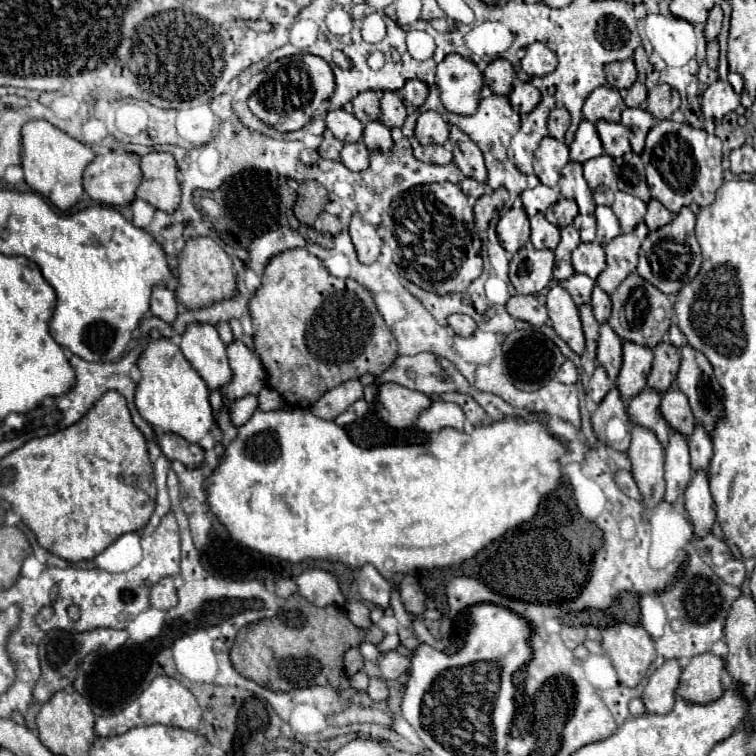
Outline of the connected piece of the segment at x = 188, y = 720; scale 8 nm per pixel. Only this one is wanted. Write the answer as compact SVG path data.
M160 675L126 709L122 709L120 713L108 715L108 717L98 717L96 725L94 725L94 733L98 737L116 737L120 733L126 733L128 729L140 727L140 725L168 725L168 727L178 727L178 729L188 729L188 731L198 733L200 719L202 719L202 709L200 709L196 697L176 679Z

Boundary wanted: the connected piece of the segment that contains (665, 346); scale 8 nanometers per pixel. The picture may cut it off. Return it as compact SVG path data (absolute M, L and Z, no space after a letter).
M660 343L654 347L654 363L648 375L648 387L656 389L658 393L666 393L678 373L680 367L680 349L672 347L670 343Z

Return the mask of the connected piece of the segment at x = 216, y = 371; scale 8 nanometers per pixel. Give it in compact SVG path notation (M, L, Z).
M200 321L190 323L182 333L180 349L210 389L218 389L230 381L232 371L228 367L226 345L214 325Z

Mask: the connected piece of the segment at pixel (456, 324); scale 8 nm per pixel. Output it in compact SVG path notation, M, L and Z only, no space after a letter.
M450 315L450 317L448 317L448 325L450 325L450 327L454 329L454 333L460 335L460 337L468 337L468 335L472 335L474 329L476 329L476 323L474 323L472 317L468 317L468 315Z

